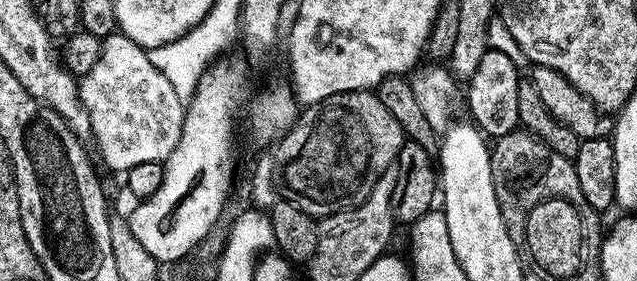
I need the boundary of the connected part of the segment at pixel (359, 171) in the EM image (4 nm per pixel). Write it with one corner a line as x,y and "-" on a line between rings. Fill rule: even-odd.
348,90
327,100
304,107
288,127
276,139
271,153
274,160
273,185
278,199
303,208
315,220
326,218
328,214
338,214
340,210
351,210
369,198
377,181
390,173
399,152
406,141
403,128
385,106
379,104
376,93
368,90

